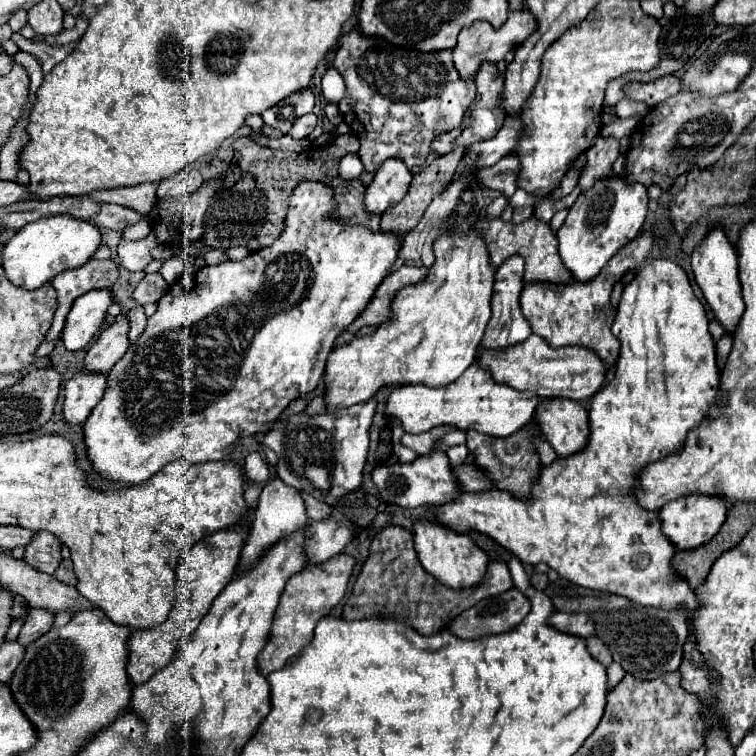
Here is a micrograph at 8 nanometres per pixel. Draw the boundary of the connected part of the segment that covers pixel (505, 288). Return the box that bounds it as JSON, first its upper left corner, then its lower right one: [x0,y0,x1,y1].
[481,257,531,349]

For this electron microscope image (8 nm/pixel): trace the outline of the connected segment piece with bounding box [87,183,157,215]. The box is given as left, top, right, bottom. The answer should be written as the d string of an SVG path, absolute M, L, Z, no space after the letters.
M139 183L139 185L131 185L131 187L91 191L91 193L87 193L87 197L93 197L99 203L117 203L123 207L131 207L137 213L145 215L157 203L155 189L157 189L155 183Z

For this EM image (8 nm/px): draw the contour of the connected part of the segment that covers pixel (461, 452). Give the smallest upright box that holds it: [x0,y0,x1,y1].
[447,445,469,467]

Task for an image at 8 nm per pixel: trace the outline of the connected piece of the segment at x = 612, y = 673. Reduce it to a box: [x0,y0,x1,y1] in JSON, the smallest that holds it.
[607,661,625,689]

